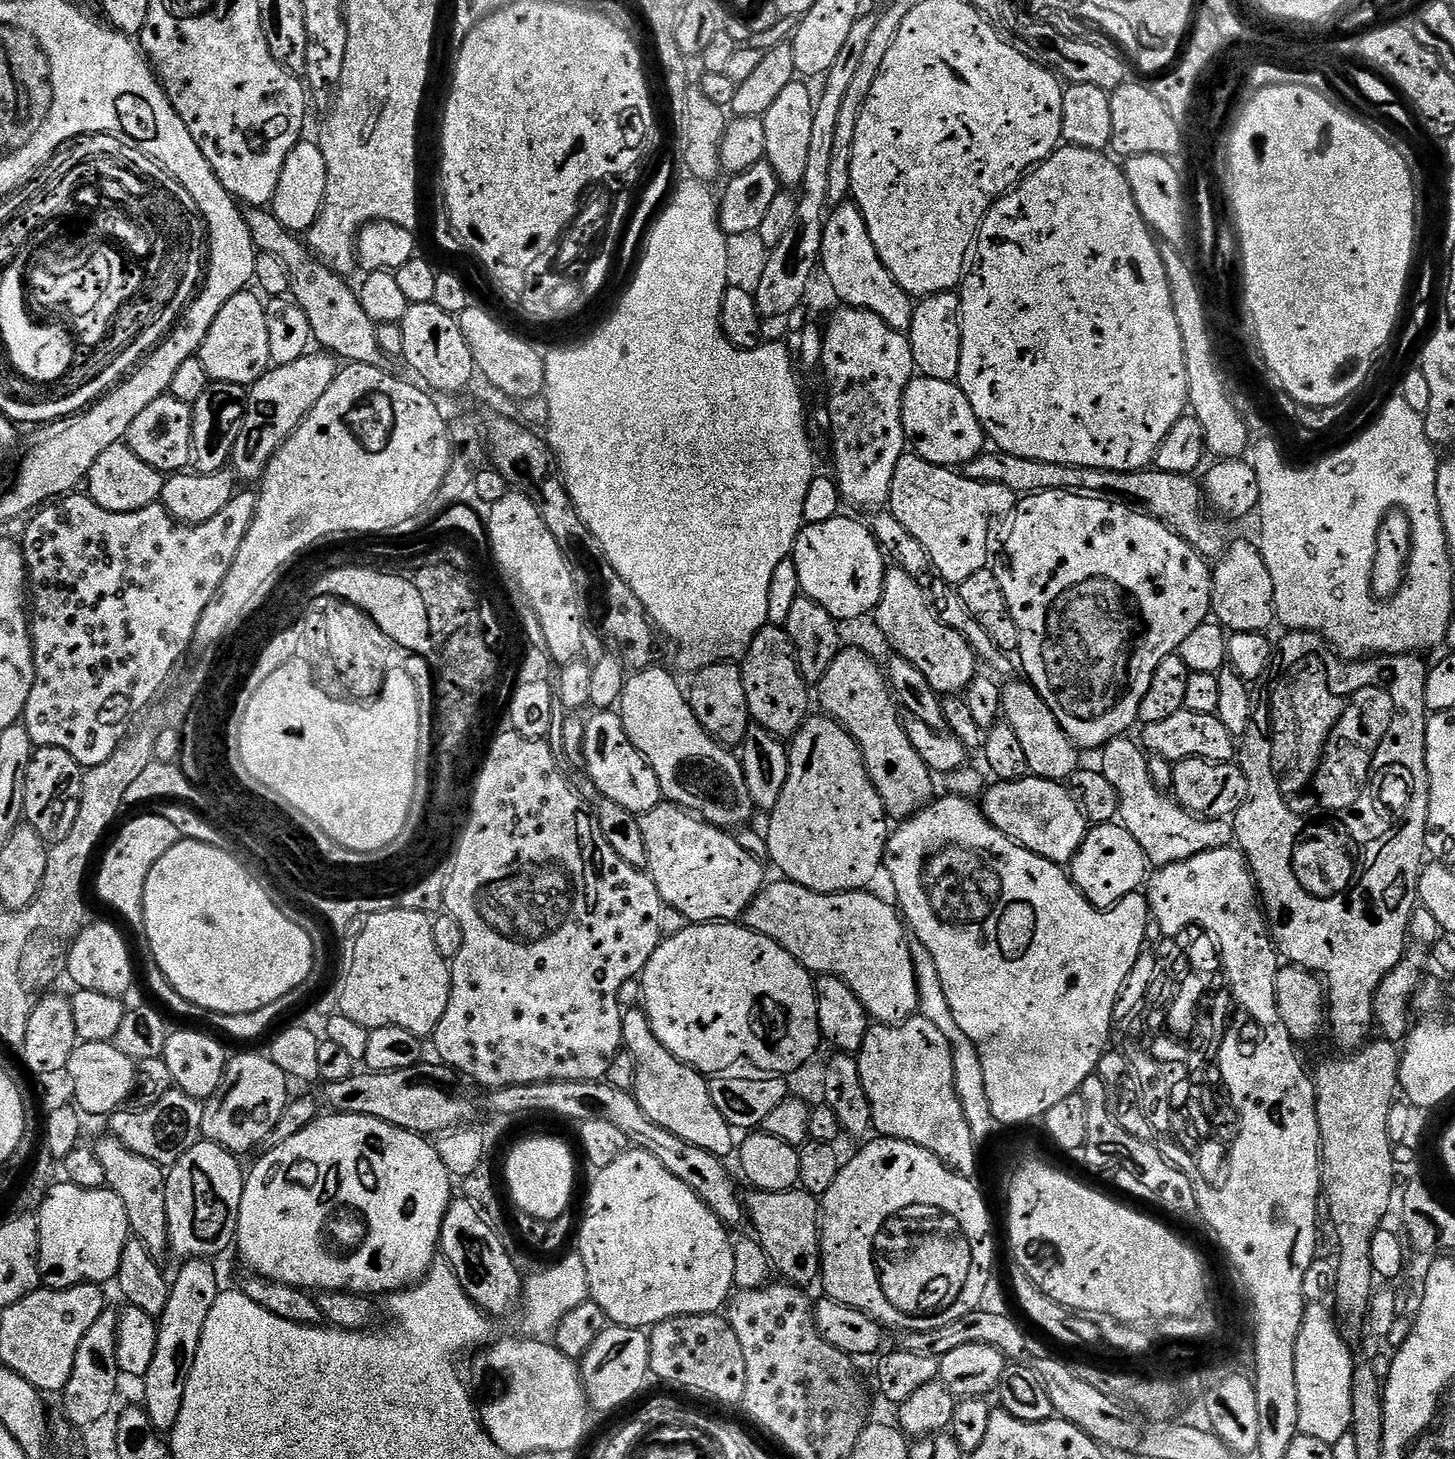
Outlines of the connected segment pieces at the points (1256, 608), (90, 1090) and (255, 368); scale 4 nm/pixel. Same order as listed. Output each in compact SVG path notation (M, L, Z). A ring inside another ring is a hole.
M1233 543L1219 557L1212 574L1212 612L1215 619L1229 633L1234 632L1262 632L1267 633L1268 627L1276 620L1276 607L1274 606L1274 582L1270 582L1270 570L1266 570L1266 562L1262 558L1259 547L1255 543Z
M80 1042L70 1054L67 1076L72 1083L72 1092L76 1095L75 1107L81 1113L89 1112L92 1116L107 1118L113 1112L123 1109L129 1103L132 1093L136 1091L138 1064L126 1054L122 1054L122 1050L118 1050L115 1043Z
M245 290L234 294L234 298L230 298L230 302L222 306L222 310L218 310L218 318L214 318L202 342L198 355L206 366L206 374L210 374L213 382L251 386L267 374L272 364L272 335L268 325L268 309L265 301L253 292Z

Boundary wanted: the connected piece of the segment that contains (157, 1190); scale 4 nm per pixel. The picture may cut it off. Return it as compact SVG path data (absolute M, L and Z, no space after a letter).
M104 1134L97 1144L94 1144L94 1150L98 1154L98 1162L102 1162L102 1170L106 1170L106 1187L118 1198L122 1198L122 1206L126 1206L126 1216L132 1227L131 1235L150 1250L150 1254L156 1260L163 1261L164 1255L169 1255L168 1246L168 1219L166 1218L166 1182L168 1177L165 1169L161 1165L150 1162L150 1158L142 1158L142 1154L134 1154L118 1138L111 1134Z

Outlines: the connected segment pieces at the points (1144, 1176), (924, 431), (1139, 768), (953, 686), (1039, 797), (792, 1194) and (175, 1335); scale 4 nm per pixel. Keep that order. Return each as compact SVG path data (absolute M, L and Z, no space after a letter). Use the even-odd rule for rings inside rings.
M1099 1075L1086 1078L1082 1095L1088 1102L1086 1110L1086 1142L1082 1156L1096 1172L1105 1172L1118 1187L1148 1204L1157 1204L1172 1216L1196 1216L1196 1188L1186 1174L1182 1174L1163 1154L1159 1147L1147 1144L1140 1136L1135 1136L1128 1128L1123 1128L1108 1113L1110 1101L1108 1089L1104 1087Z
M917 375L910 382L910 386L906 386L906 394L902 398L902 422L907 443L911 447L912 444L916 447L913 448L915 455L931 464L941 464L943 468L950 469L955 469L957 466L968 466L985 451L984 427L978 422L970 402L966 402L966 394L962 394L959 383L951 380Z
M1122 735L1109 744L1105 744L1099 753L1098 770L1114 786L1120 799L1119 823L1134 836L1135 841L1145 852L1147 863L1163 866L1182 862L1202 854L1206 850L1227 848L1233 843L1232 820L1206 820L1188 812L1167 791L1155 785L1150 778L1148 756L1139 743L1136 744L1127 735Z
M892 566L884 573L884 589L880 604L874 613L876 624L880 627L882 635L888 639L891 651L895 655L906 658L908 662L914 662L922 674L926 674L926 679L930 681L930 686L941 694L960 694L967 689L968 683L978 675L978 657L976 651L958 634L958 630L950 630L950 626L942 626L942 622L936 616L936 611L932 609L932 603L928 600L928 595L918 586L914 578L899 566Z
M1031 774L1020 780L1001 780L993 785L982 797L982 808L988 821L1026 850L1055 864L1071 865L1090 829L1088 817L1073 789L1059 780Z
M797 1186L781 1192L749 1191L746 1196L746 1216L752 1220L751 1231L766 1250L773 1269L785 1281L797 1286L809 1286L820 1280L820 1200Z
M185 1259L173 1275L168 1290L166 1310L158 1317L158 1346L154 1346L154 1358L150 1370L142 1378L144 1400L142 1406L148 1411L150 1422L161 1434L171 1433L182 1410L182 1398L186 1398L186 1382L190 1382L190 1370L194 1370L194 1358L198 1358L198 1342L202 1342L202 1330L206 1330L206 1318L210 1306L220 1297L222 1285L216 1277L211 1259Z

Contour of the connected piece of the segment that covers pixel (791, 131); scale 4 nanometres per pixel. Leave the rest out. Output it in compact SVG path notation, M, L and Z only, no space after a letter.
M795 80L778 94L778 99L770 106L762 118L766 137L766 162L775 170L785 189L792 190L803 182L810 154L811 128L814 127L815 97L807 84Z

